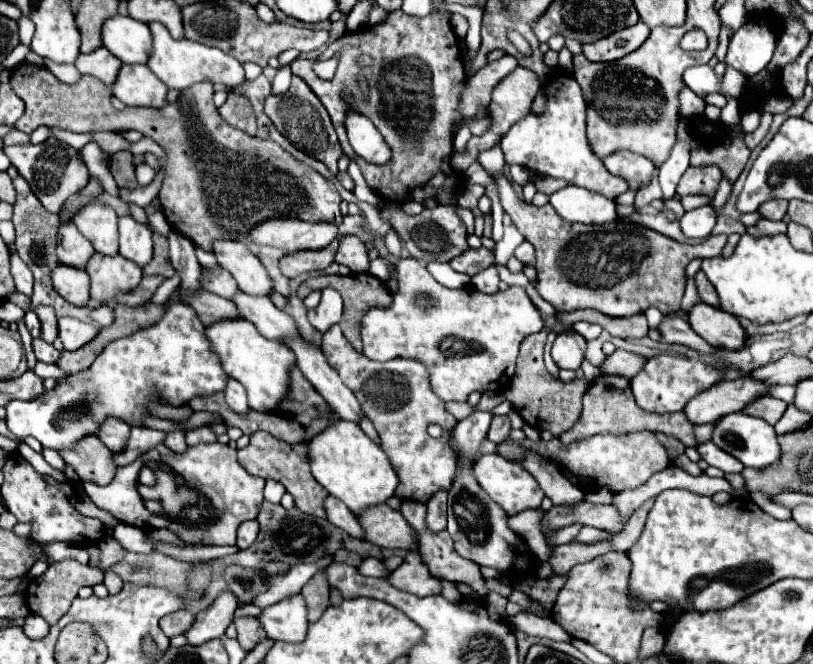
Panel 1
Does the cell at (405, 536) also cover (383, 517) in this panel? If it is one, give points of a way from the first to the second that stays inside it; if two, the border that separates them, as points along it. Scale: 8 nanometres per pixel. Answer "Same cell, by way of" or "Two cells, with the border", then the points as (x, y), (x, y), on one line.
Same cell, by way of (394, 528)

